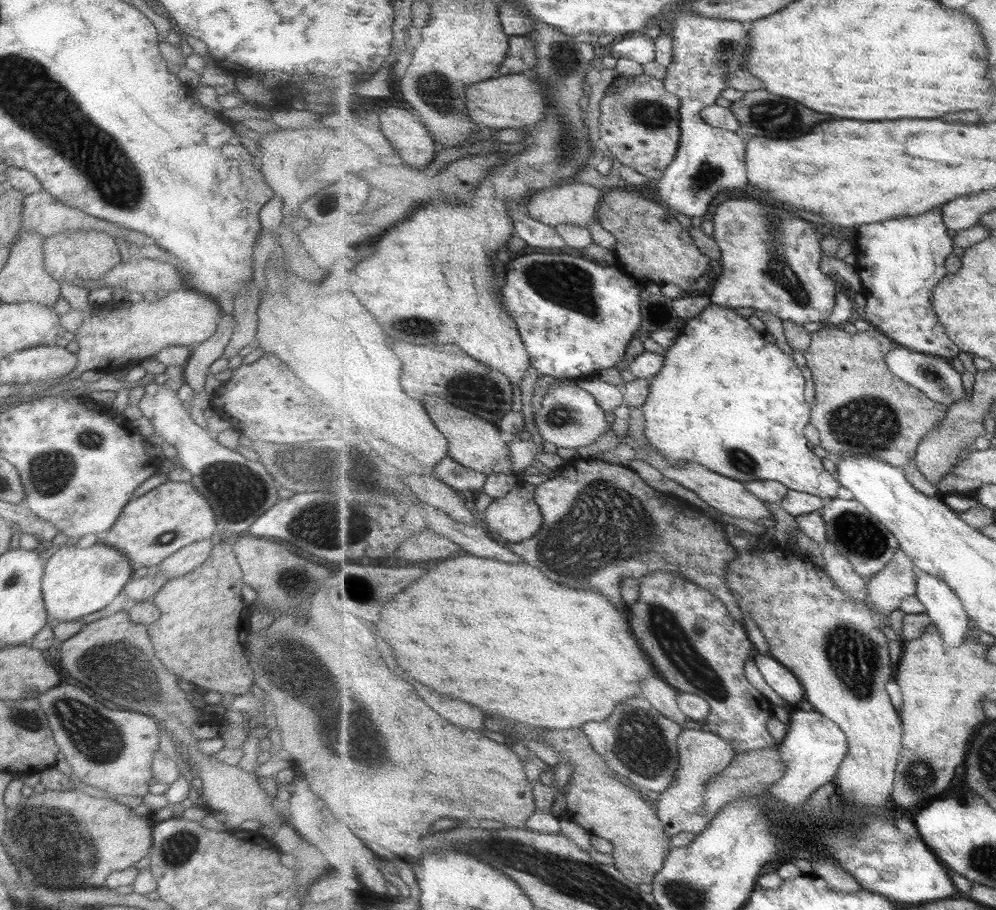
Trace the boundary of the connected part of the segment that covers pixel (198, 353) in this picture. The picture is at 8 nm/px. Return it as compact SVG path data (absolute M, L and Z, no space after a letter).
M222 311L216 332L208 340L201 342L187 360L184 367L184 378L185 382L194 389L194 394L204 389L210 365L223 356L234 327L236 327L236 320L232 312Z

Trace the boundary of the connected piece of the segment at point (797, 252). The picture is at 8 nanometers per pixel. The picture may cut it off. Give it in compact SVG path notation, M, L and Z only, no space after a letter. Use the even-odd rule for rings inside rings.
M740 197L722 202L713 218L715 224L715 240L722 250L723 275L716 283L711 297L713 304L726 307L749 307L771 312L784 322L796 324L809 322L829 323L832 313L838 305L838 278L822 272L822 235L820 226L794 216L788 210L780 210L774 206L766 206L760 200Z

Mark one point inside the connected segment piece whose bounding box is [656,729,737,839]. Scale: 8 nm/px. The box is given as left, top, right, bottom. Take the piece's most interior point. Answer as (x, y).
(704, 755)

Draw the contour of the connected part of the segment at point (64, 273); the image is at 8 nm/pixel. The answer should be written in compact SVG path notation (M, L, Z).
M66 230L44 239L44 266L46 272L57 281L73 282L75 278L82 278L96 282L121 263L118 247L115 238L104 232Z

